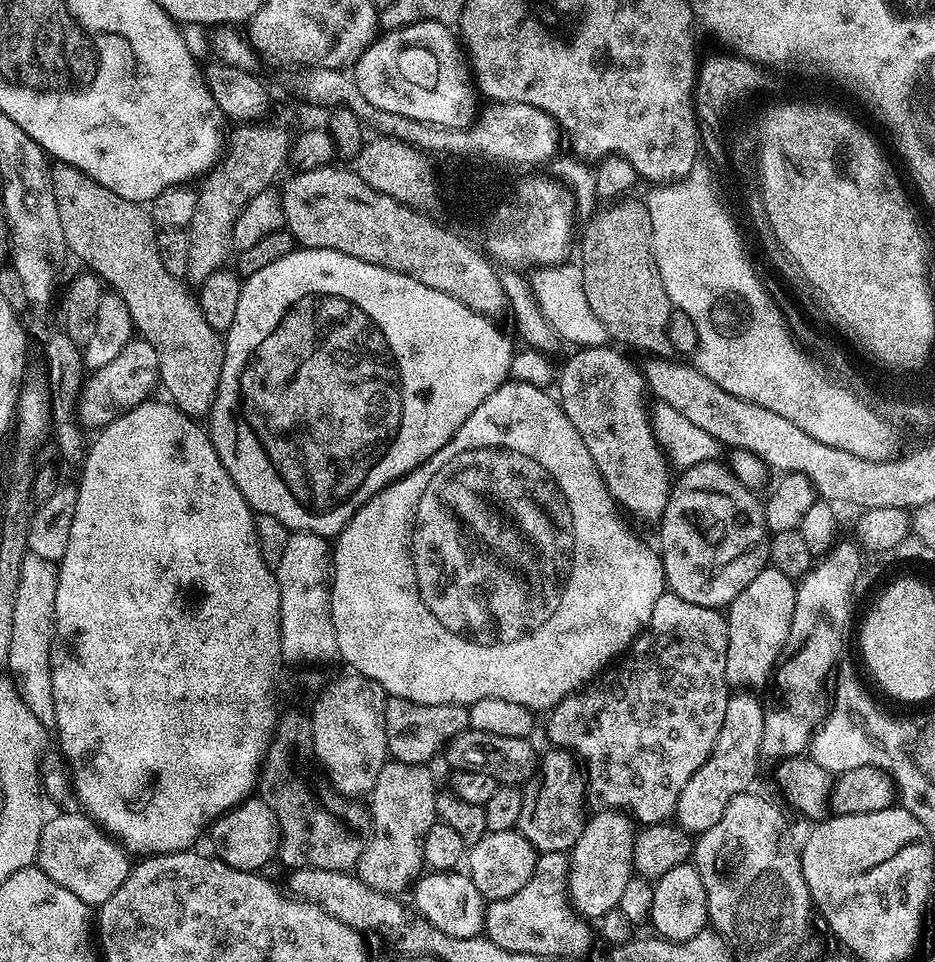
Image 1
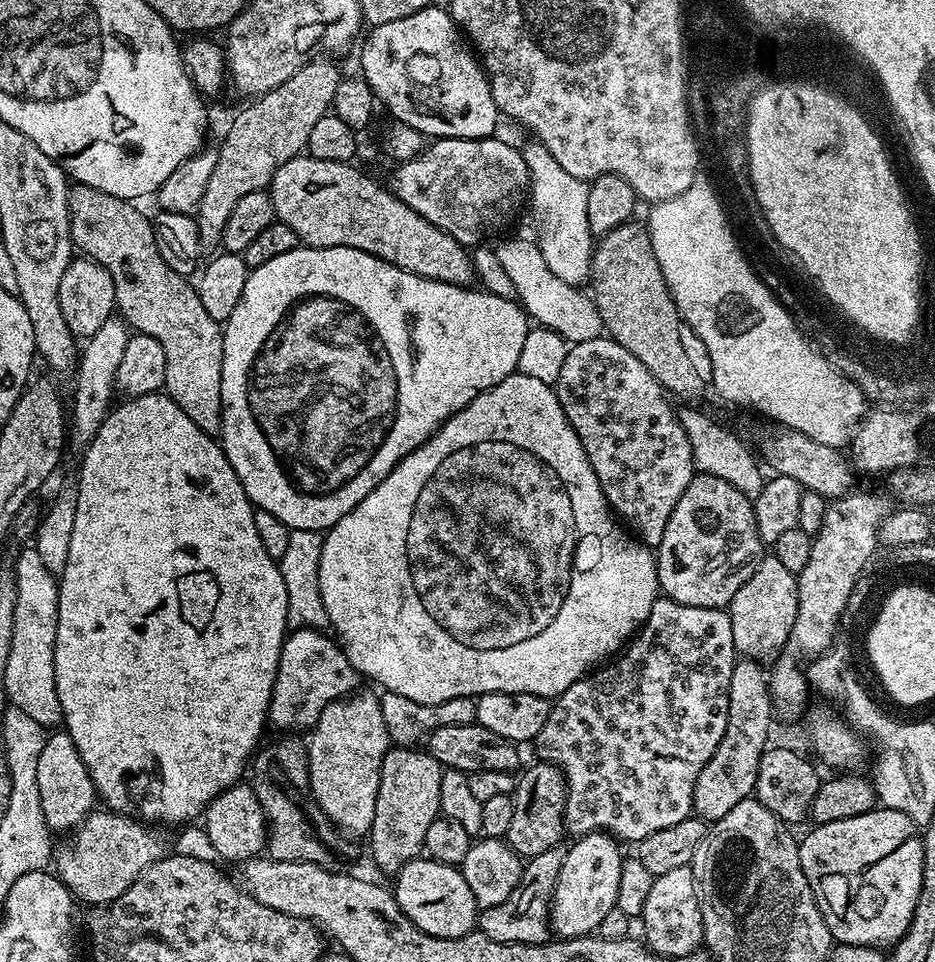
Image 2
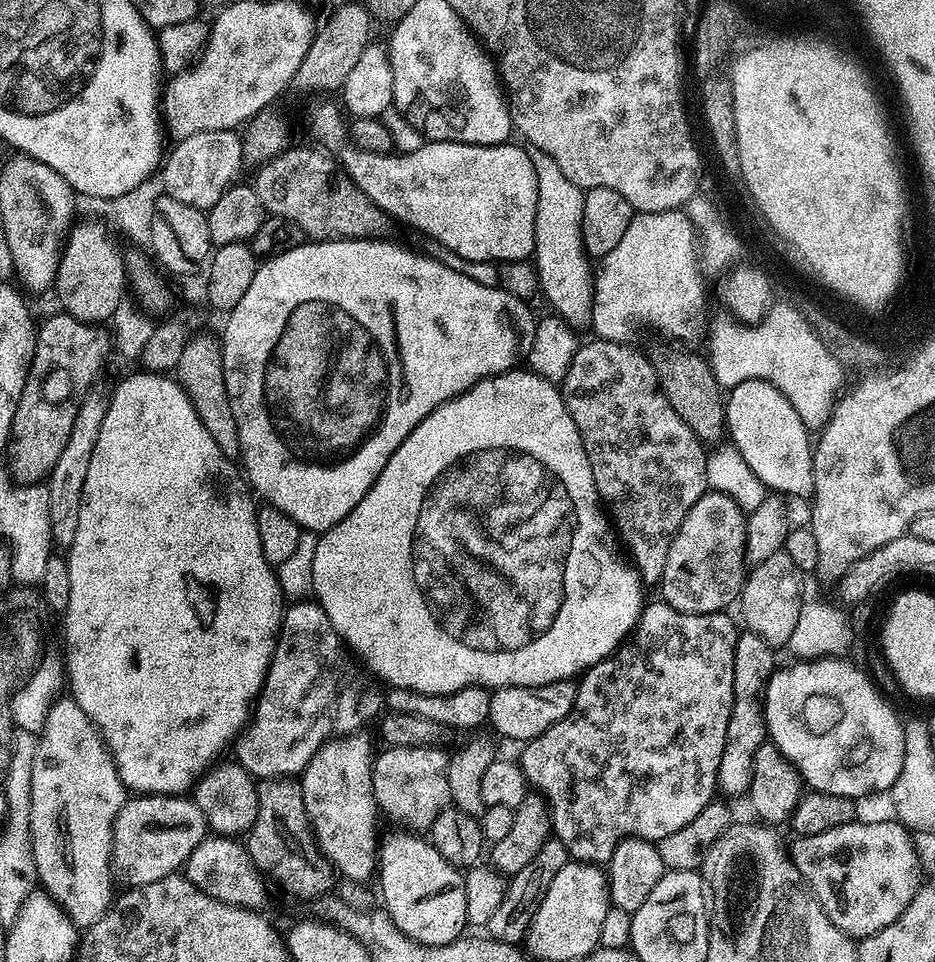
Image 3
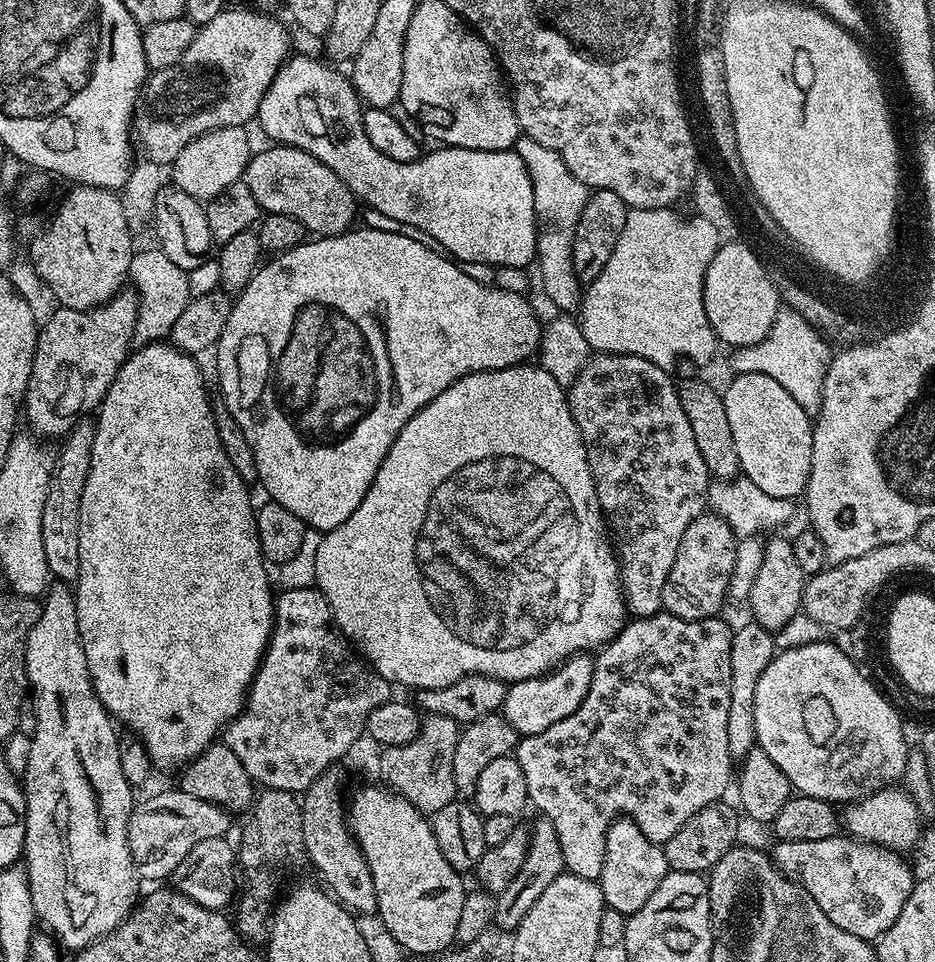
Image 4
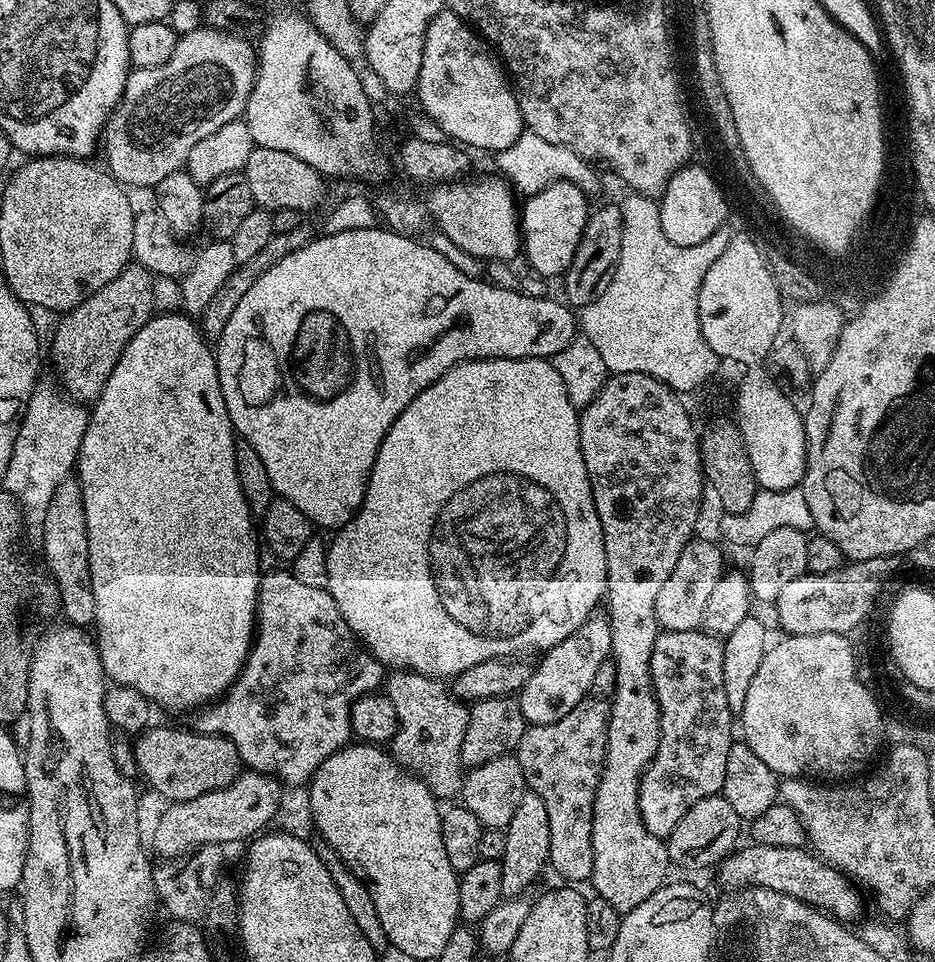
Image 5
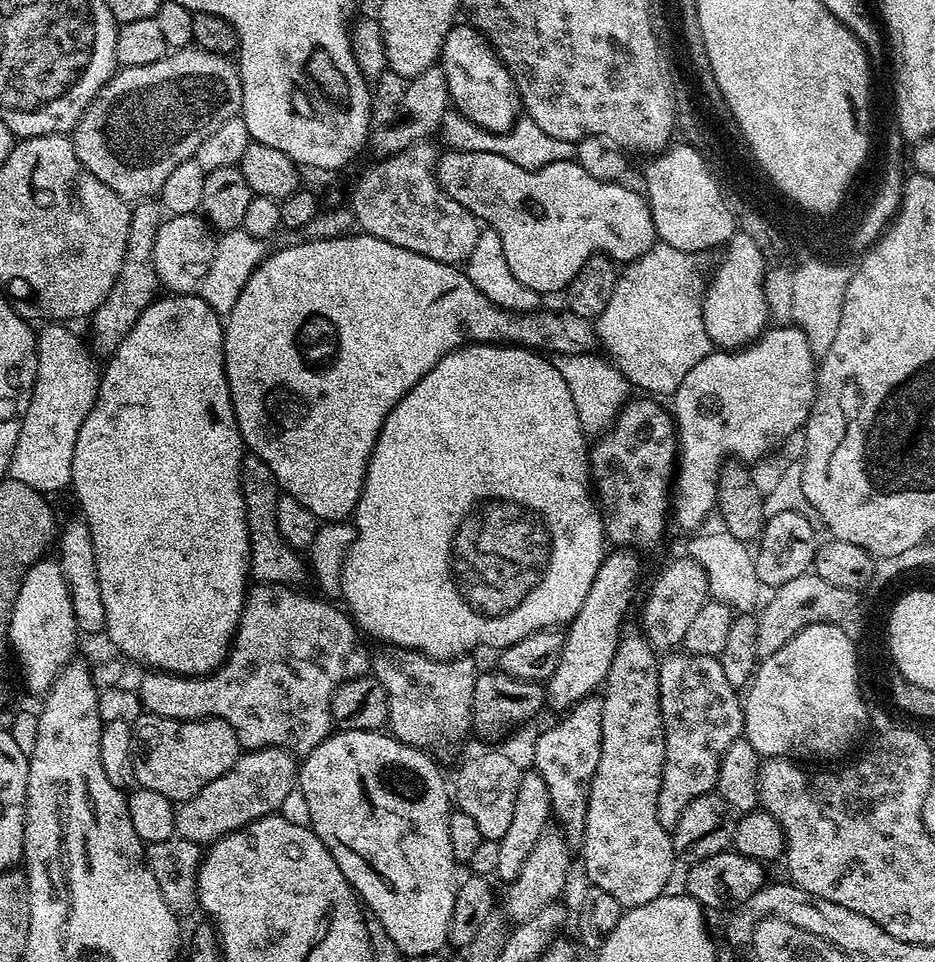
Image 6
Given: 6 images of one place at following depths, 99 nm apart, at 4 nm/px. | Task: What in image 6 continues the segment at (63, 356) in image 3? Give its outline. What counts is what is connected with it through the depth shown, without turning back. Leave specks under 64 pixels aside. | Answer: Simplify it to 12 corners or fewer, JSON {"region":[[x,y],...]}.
{"region":[[132,208],[126,254],[90,317],[90,348],[111,356],[161,283],[152,251],[163,218]]}

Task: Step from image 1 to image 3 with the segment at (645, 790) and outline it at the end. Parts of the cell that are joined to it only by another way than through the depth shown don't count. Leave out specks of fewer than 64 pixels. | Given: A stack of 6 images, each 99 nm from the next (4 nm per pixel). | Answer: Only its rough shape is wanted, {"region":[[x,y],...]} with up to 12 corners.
{"region":[[645,603],[518,763],[572,860],[698,818],[738,624]]}

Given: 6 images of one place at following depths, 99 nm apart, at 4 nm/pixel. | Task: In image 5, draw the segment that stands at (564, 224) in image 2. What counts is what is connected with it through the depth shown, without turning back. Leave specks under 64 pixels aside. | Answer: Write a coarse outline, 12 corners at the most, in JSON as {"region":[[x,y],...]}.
{"region":[[527,130],[499,153],[524,198],[556,180],[600,188],[589,161]]}

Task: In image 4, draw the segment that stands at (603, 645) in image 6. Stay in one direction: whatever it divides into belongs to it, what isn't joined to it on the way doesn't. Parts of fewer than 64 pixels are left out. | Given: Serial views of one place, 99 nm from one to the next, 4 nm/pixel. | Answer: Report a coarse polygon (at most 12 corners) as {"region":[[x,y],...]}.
{"region":[[578,652],[509,683],[502,715],[520,736],[570,718],[590,690]]}

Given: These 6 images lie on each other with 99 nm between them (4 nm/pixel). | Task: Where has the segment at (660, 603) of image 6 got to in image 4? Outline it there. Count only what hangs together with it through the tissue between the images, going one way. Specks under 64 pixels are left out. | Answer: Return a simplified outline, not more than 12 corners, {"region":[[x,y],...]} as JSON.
{"region":[[708,510],[682,534],[663,611],[687,620],[726,603],[738,537]]}

